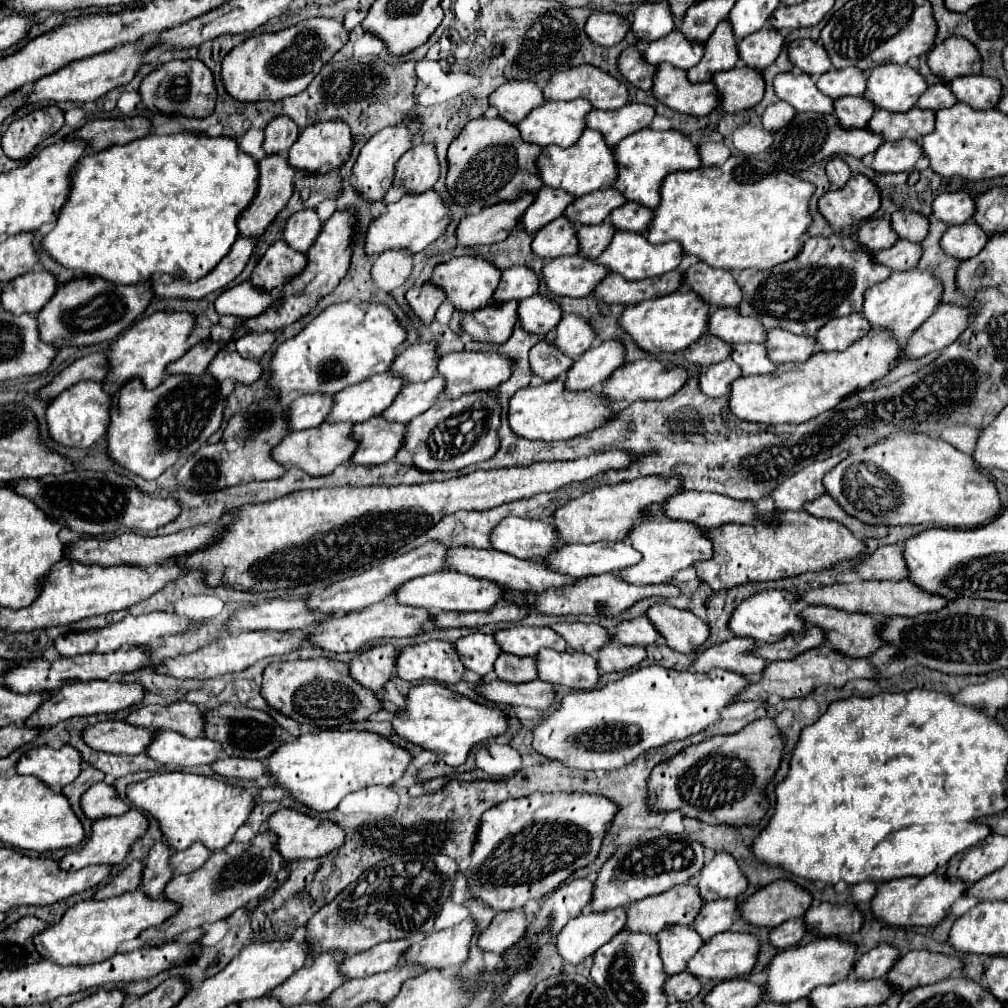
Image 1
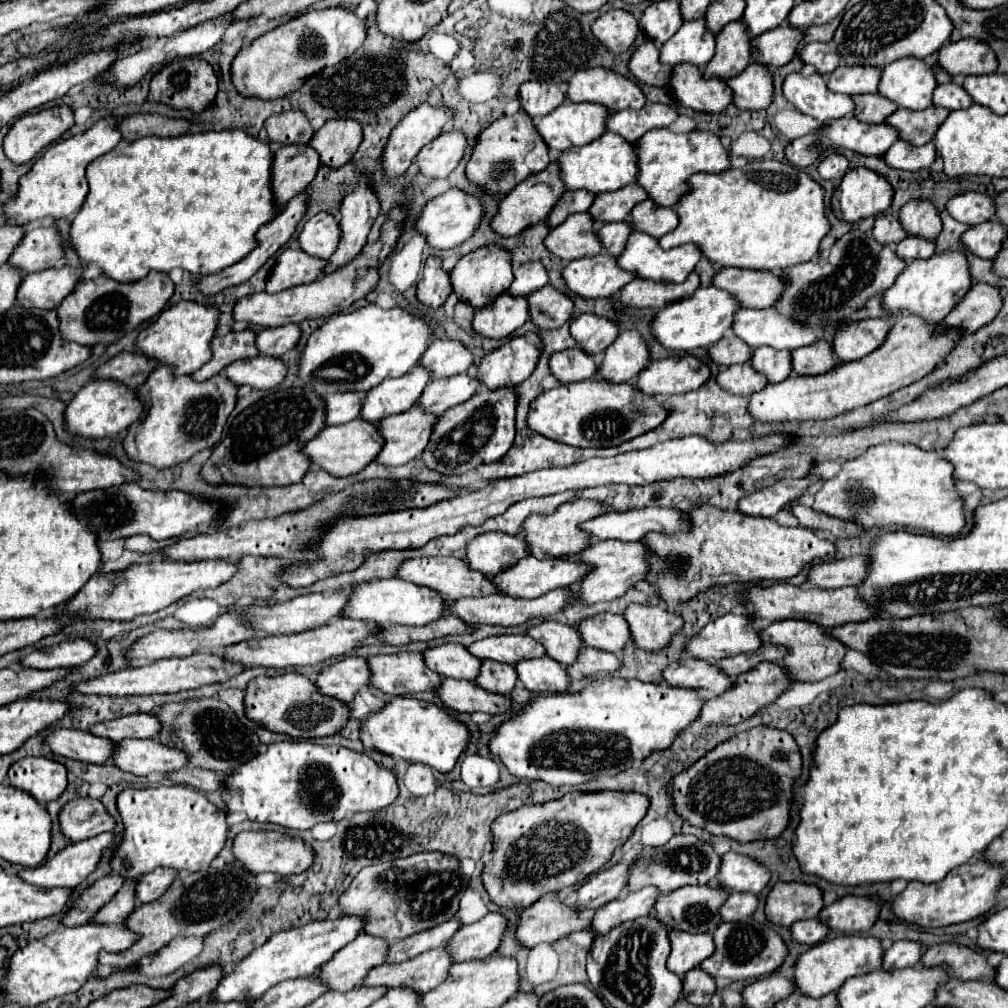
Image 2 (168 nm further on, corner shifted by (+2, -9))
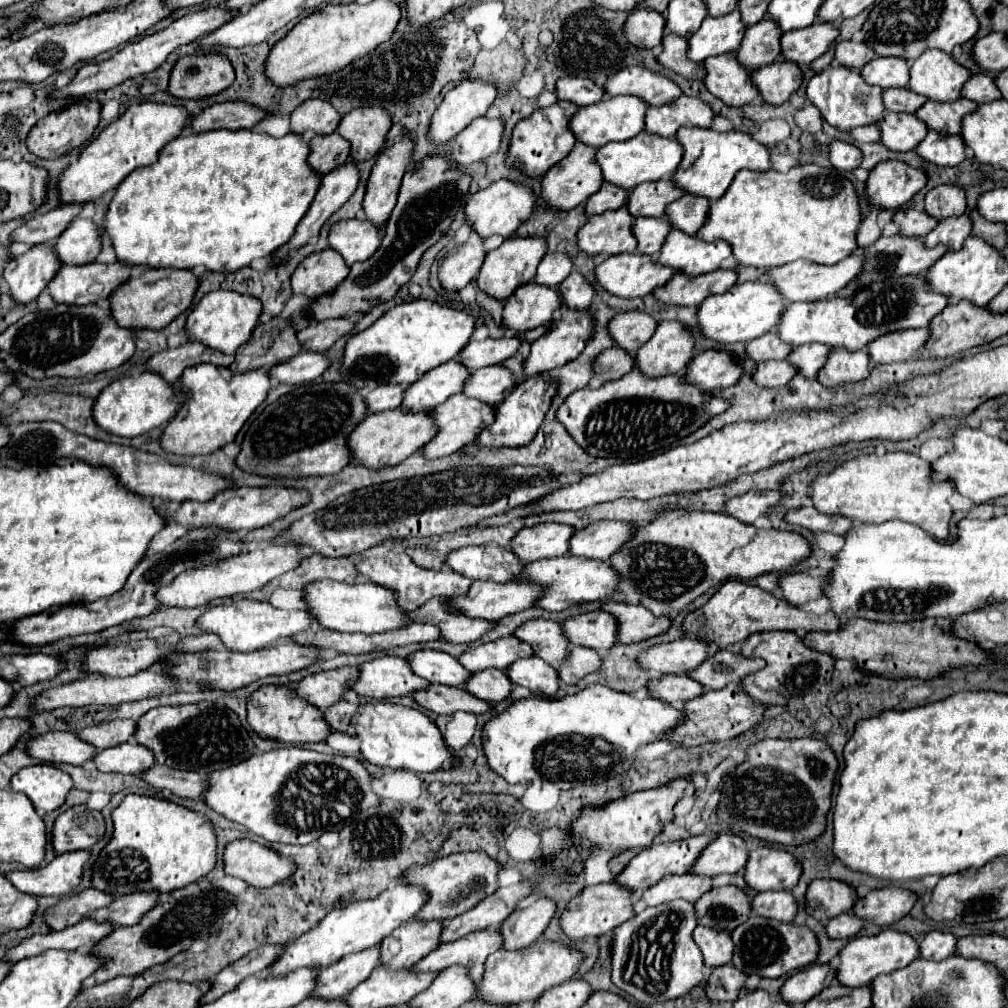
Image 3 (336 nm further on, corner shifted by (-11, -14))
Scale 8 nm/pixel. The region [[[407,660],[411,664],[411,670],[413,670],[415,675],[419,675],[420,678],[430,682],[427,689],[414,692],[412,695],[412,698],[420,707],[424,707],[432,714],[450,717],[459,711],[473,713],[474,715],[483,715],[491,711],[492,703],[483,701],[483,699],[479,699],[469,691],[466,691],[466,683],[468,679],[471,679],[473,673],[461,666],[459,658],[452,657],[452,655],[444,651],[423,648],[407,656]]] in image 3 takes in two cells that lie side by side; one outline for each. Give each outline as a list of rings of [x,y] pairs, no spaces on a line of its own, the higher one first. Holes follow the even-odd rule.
[[[420,649],[407,656],[411,670],[430,683],[440,683],[451,687],[467,688],[467,681],[473,673],[464,669],[459,658],[449,653],[433,649]]]
[[[430,683],[427,689],[414,692],[412,698],[420,707],[424,707],[432,714],[450,717],[459,711],[483,715],[492,709],[492,703],[475,697],[466,689],[440,683]]]

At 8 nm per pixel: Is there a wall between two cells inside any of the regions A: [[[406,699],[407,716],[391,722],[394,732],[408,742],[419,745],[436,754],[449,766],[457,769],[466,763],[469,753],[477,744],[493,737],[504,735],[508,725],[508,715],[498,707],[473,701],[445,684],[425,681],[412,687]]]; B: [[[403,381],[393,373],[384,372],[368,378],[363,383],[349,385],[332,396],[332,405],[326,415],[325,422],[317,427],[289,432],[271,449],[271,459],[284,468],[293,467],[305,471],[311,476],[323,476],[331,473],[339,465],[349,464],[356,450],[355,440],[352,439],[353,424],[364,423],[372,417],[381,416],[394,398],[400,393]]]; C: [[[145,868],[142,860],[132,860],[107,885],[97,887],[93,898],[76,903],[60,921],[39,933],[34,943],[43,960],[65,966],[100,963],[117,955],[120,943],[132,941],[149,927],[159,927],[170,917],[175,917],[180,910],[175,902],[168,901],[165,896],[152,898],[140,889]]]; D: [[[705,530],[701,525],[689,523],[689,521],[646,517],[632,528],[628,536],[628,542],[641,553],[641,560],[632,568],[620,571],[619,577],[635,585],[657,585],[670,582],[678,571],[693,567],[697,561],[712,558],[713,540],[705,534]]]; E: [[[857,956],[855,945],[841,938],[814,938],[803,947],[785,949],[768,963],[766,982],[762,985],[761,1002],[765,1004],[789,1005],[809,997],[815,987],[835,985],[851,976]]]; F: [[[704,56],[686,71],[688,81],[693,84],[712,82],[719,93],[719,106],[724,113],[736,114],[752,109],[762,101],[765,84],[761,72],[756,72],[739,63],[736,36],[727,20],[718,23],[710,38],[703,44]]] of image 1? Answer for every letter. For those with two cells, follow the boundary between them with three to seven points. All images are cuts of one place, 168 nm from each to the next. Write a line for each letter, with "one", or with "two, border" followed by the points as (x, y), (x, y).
A: one
B: two, border (325, 422), (339, 423), (352, 424)
C: two, border (139, 888), (128, 890), (115, 896), (99, 899), (92, 898)
D: one
E: one
F: two, border (738, 62), (732, 68), (716, 71), (712, 75), (711, 81)

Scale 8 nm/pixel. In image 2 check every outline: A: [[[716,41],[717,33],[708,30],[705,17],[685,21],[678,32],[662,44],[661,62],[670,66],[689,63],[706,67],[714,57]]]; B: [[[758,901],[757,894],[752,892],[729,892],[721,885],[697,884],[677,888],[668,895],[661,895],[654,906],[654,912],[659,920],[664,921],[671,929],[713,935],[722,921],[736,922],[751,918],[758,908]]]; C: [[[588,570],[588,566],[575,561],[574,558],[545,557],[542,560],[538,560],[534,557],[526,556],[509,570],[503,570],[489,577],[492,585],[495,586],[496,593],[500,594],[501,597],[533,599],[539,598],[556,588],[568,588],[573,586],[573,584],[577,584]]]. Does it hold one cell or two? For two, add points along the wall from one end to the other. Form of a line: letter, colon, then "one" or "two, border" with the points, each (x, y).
A: one
B: two, border (730, 892), (719, 909), (722, 920)
C: one

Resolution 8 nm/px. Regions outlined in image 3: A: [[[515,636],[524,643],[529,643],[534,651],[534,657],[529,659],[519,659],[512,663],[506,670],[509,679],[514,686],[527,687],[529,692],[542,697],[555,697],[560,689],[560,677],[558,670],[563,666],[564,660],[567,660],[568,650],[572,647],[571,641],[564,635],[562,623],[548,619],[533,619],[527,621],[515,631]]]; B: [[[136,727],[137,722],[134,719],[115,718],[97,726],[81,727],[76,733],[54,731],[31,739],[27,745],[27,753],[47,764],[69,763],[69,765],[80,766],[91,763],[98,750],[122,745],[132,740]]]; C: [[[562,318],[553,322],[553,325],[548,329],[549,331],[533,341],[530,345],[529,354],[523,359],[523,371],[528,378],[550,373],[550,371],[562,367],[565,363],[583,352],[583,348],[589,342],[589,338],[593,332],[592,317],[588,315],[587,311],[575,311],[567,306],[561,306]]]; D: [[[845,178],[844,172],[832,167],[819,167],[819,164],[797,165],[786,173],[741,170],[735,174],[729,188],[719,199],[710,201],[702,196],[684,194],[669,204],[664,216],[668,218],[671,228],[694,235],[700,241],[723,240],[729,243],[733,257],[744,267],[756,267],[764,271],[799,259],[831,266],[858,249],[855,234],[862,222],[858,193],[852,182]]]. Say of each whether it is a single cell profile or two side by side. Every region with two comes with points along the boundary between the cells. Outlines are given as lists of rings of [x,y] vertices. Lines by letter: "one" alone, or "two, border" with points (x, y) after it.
A: two, border (534, 656), (539, 656), (558, 669)
B: two, border (75, 734), (87, 741), (98, 749)
C: one
D: two, border (710, 201), (704, 222), (694, 236)

